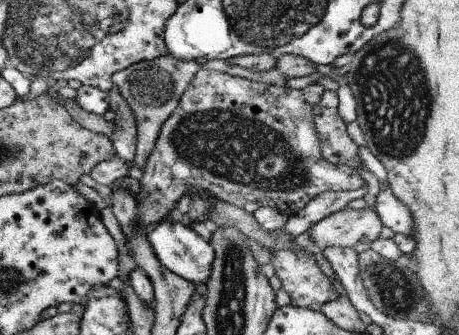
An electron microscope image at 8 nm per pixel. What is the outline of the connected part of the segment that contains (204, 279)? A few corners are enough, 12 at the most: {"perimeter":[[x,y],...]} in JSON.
{"perimeter":[[161,221],[148,241],[161,264],[207,284],[210,241],[179,222]]}

